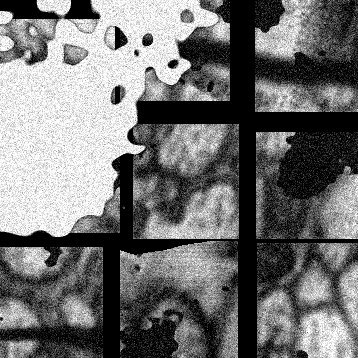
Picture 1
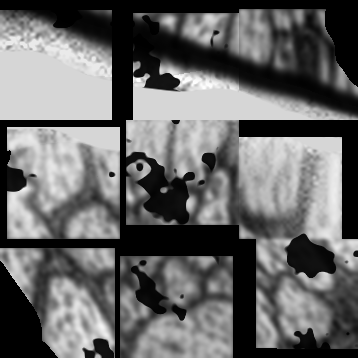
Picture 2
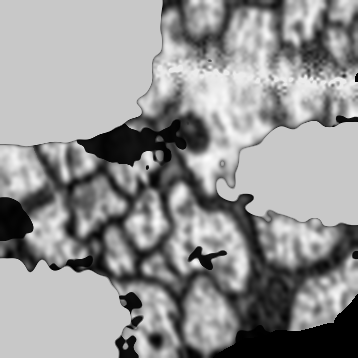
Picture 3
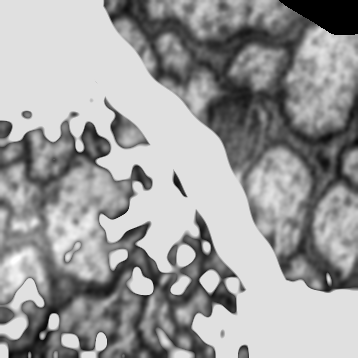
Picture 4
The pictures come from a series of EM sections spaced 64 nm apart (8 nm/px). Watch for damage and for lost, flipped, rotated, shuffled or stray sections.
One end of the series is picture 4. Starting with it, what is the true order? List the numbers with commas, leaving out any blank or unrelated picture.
4, 3, 2, 1

